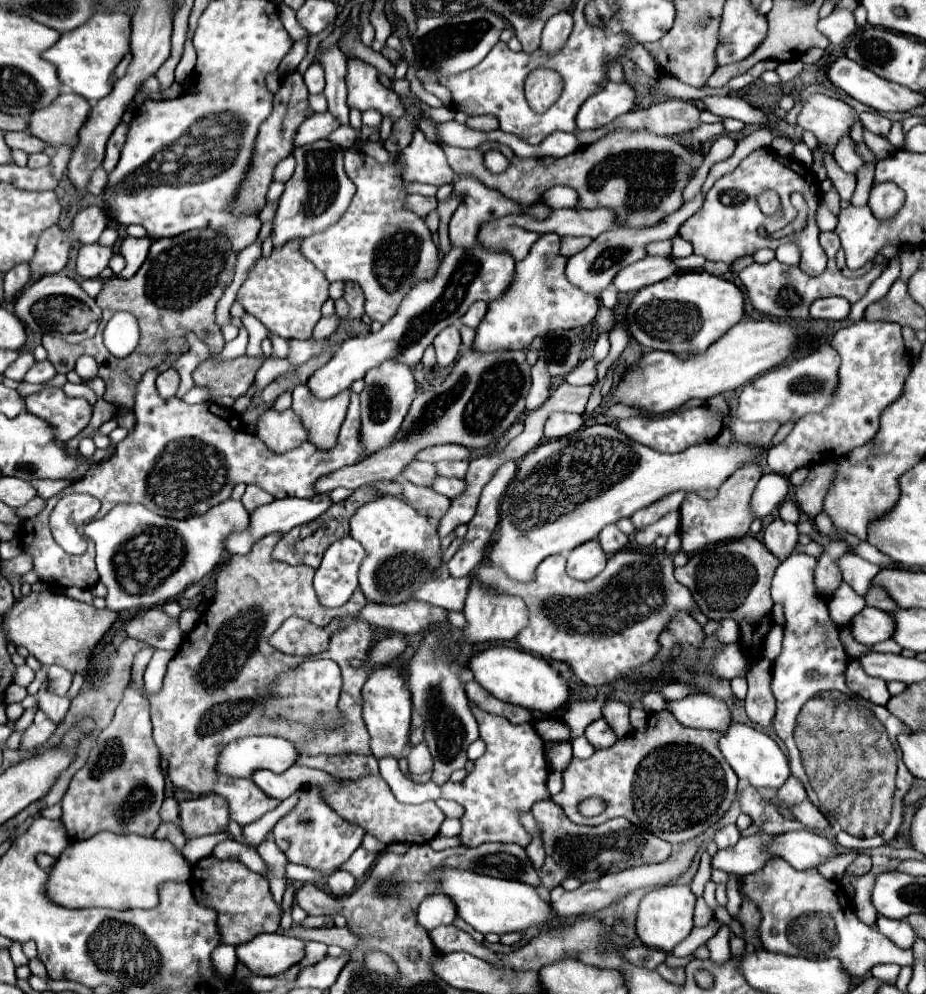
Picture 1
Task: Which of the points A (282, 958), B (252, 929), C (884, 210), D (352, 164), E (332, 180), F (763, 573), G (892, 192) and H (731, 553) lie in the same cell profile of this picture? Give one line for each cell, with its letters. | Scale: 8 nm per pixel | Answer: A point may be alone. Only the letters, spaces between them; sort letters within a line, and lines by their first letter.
A
B
C G
D
E
F H

